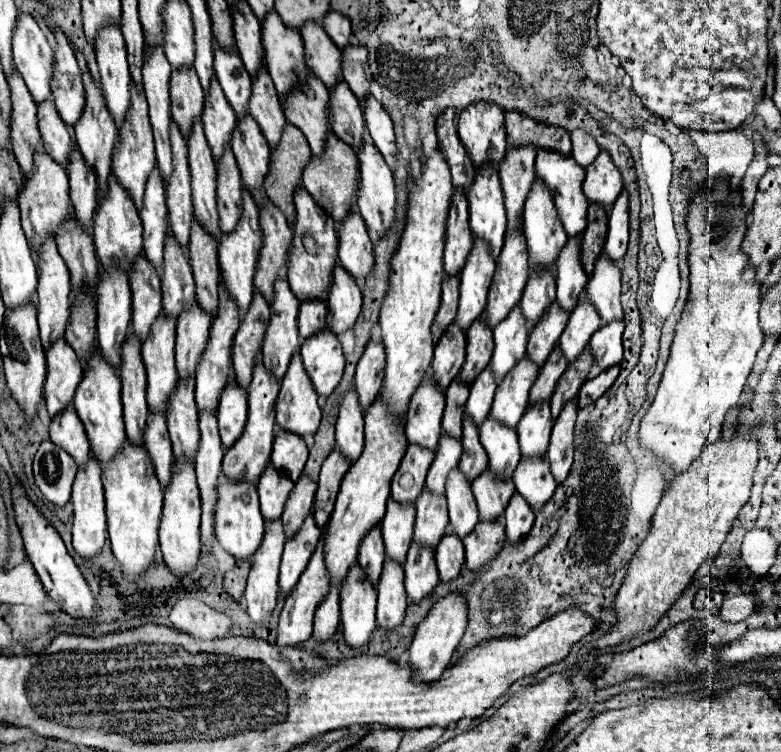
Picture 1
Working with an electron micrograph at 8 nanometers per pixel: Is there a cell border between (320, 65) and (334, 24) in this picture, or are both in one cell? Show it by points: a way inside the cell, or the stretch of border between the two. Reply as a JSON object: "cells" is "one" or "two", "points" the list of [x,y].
{"cells":"two","points":[[322,25],[330,40],[342,51]]}

